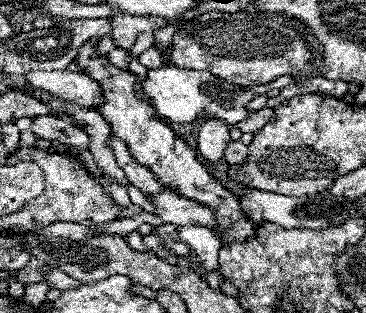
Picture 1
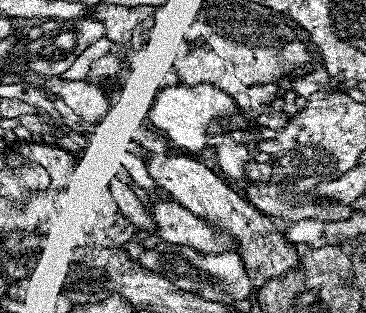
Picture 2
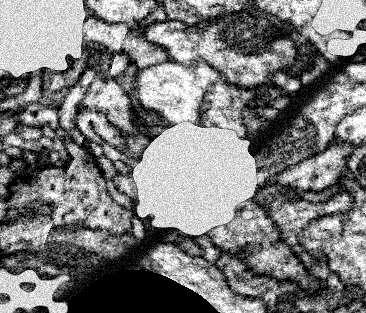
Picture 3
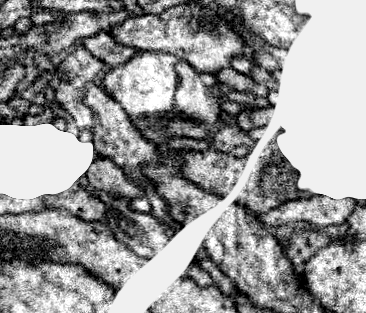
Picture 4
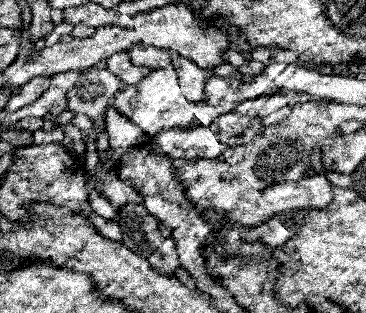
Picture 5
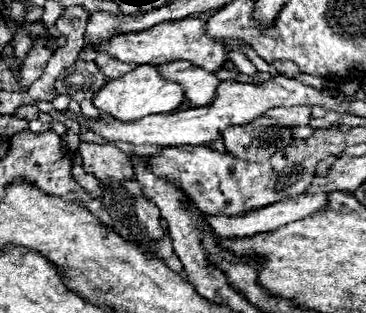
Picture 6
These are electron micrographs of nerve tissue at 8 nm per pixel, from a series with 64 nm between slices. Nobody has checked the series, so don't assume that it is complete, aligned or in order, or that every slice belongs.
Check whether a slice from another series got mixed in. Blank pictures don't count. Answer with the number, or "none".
none

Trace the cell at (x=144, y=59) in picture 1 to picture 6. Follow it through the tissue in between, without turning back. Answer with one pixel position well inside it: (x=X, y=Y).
(x=112, y=69)

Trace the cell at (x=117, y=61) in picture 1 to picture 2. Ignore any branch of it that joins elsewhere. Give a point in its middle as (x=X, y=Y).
(x=106, y=68)

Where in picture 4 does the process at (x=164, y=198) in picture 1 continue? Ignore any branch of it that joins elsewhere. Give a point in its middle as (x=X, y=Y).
(x=103, y=175)

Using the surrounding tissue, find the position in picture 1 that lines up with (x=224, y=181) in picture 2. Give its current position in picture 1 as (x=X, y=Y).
(x=200, y=160)

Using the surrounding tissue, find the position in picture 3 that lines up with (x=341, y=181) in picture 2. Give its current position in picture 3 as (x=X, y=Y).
(x=326, y=154)

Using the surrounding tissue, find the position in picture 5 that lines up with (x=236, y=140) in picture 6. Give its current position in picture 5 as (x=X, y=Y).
(x=223, y=131)

